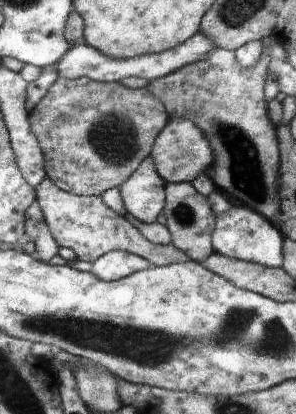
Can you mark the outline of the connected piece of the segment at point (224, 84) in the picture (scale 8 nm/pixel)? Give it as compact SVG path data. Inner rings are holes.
M216 48L206 59L203 59L202 61L185 65L184 67L177 69L175 72L162 76L161 78L149 80L146 88L150 90L150 93L152 93L154 97L157 97L160 101L162 101L165 105L165 109L168 111L170 119L187 119L193 121L193 124L196 124L203 131L205 138L209 141L209 144L213 149L214 161L212 167L214 168L214 177L212 178L212 181L215 184L216 189L228 195L234 203L244 205L247 208L256 210L258 213L263 213L263 216L266 217L266 219L273 221L273 217L276 215L280 205L279 191L277 188L280 152L277 144L276 127L268 119L267 105L264 102L264 83L268 64L269 61L266 61L266 59L264 59L264 55L262 55L262 59L259 59L258 63L255 63L251 69L241 68L237 64L232 50Z

